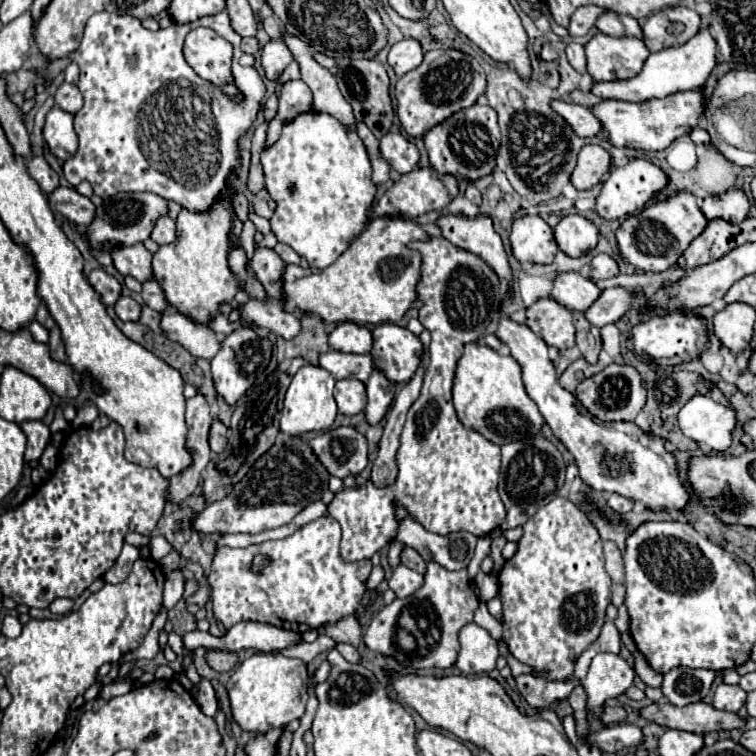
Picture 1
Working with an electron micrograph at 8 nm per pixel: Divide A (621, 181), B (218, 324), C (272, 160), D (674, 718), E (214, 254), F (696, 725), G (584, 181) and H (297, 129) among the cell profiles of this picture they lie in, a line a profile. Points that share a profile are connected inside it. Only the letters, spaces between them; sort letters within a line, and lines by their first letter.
A
B
C H
D F
E
G

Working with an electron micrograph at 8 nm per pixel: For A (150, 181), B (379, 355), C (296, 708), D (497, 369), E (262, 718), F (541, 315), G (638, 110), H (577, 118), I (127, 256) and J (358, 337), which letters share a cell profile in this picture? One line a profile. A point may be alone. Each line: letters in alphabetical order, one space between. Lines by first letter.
A
B
C E
D
F
G
H
I
J

